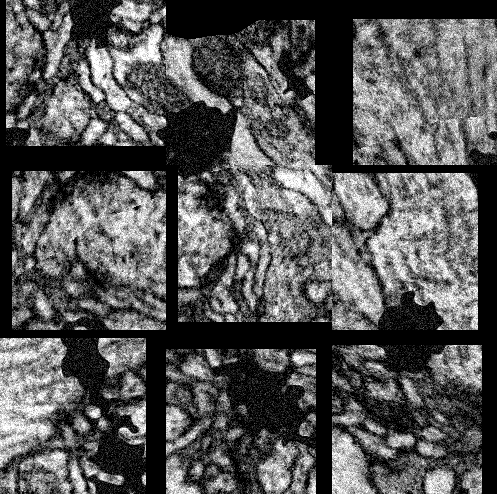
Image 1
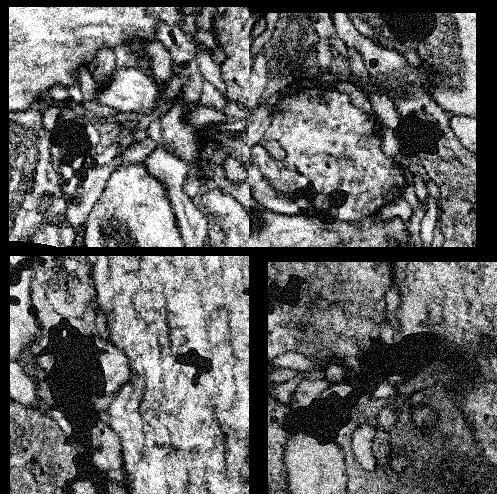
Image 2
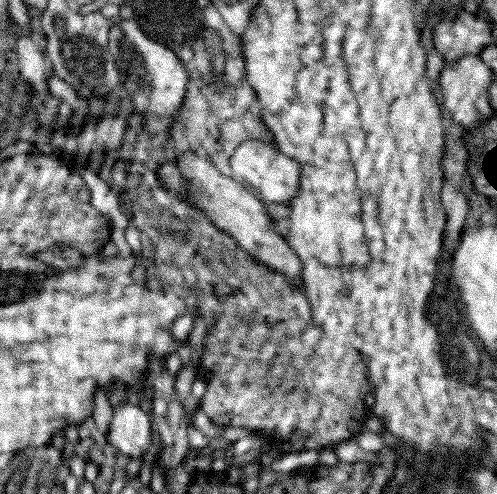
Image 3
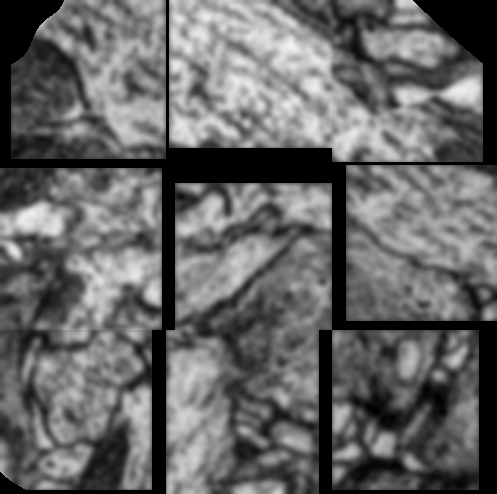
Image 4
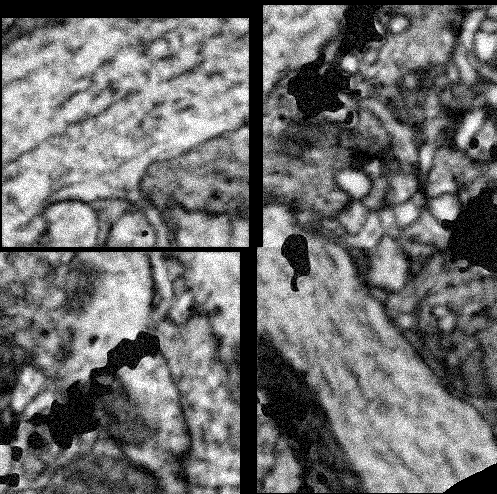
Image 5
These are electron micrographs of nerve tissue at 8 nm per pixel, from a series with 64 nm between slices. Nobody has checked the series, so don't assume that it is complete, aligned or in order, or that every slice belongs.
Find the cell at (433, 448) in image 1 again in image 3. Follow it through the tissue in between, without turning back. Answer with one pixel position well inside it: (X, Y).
(349, 452)

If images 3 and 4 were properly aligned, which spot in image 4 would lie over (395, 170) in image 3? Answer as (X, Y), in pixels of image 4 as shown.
(284, 69)

